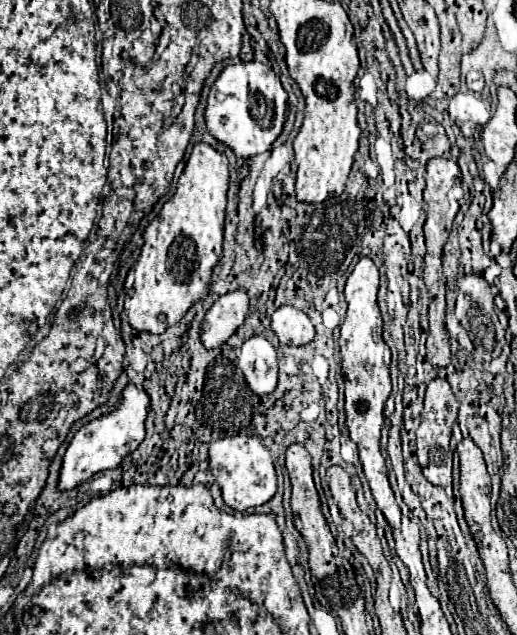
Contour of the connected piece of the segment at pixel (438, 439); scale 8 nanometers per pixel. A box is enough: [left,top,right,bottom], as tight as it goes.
[416,377,458,487]

